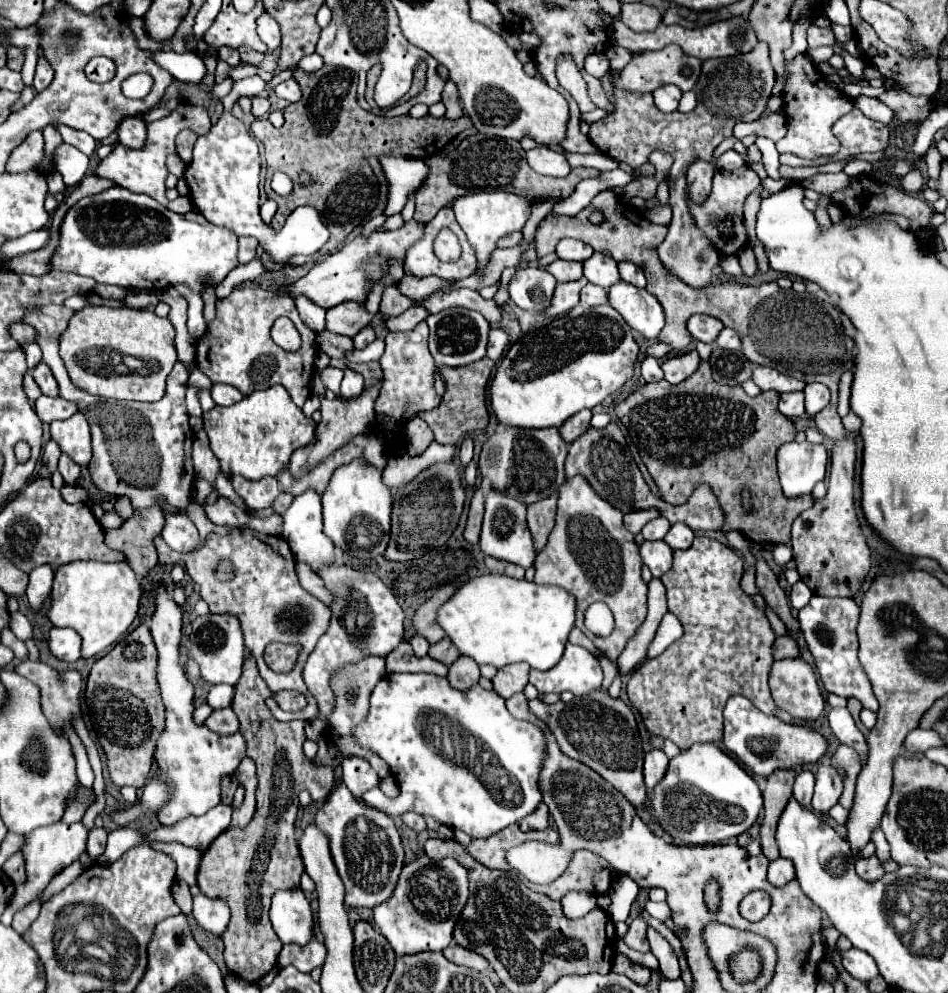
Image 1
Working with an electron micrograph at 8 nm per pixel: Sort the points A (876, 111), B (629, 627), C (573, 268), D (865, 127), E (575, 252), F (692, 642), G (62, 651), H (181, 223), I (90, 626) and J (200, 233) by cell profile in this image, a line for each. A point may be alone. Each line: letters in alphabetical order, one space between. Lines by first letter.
A
B
C
D
E
F
G
H J
I

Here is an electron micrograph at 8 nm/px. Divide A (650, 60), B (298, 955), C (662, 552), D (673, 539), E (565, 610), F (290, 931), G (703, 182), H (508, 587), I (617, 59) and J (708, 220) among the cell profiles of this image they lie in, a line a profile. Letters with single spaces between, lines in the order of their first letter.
A
B
C
D
E H
F
G
I
J

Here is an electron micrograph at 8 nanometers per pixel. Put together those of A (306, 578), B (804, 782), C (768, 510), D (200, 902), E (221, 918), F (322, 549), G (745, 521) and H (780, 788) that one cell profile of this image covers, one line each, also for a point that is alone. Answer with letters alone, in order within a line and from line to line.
A
B
C G
D E
F
H

